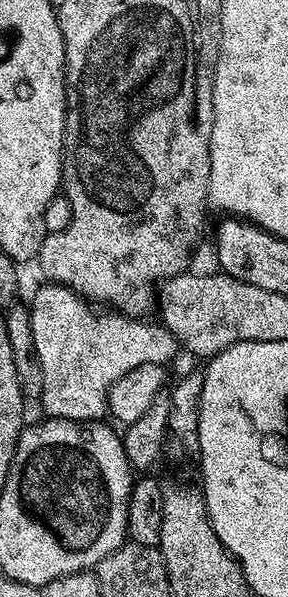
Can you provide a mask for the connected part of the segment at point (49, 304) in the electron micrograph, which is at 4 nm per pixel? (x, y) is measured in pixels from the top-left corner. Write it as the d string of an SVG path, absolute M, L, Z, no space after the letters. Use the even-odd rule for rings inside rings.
M57 283L42 286L29 299L29 326L32 329L35 359L43 378L41 402L47 410L46 414L52 419L76 419L78 423L102 420L108 414L107 392L118 379L146 363L167 365L177 352L175 338L162 325L150 327L143 319L130 319L127 313L100 309L70 287L61 287Z

